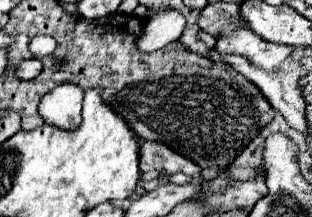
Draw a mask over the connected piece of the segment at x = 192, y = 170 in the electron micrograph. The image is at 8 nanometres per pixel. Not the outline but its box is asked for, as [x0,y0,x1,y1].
[140,140,202,178]

